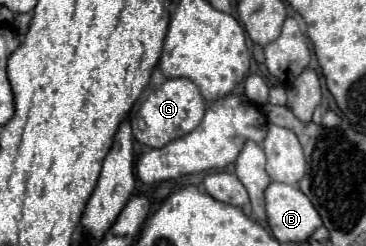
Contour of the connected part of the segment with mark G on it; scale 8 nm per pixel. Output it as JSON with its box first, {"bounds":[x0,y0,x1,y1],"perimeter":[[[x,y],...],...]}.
{"bounds":[131,78,205,148],"perimeter":[[[189,78],[165,80],[139,104],[135,116],[131,118],[133,138],[149,148],[163,148],[171,140],[189,134],[201,122],[203,114],[205,114],[205,100],[199,88]]]}

